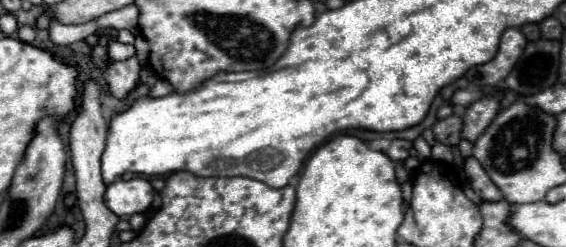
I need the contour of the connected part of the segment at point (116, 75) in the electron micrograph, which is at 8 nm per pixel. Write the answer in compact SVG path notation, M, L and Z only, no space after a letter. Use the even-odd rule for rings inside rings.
M132 57L128 61L112 61L106 69L106 83L110 93L116 99L126 99L130 91L134 91L138 87L140 81L140 71L144 69L144 65L140 63L138 57Z

